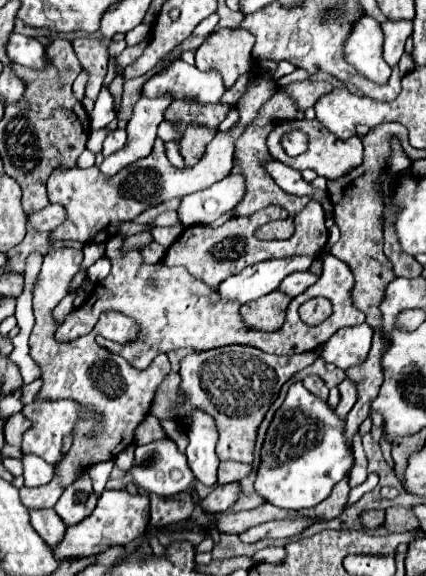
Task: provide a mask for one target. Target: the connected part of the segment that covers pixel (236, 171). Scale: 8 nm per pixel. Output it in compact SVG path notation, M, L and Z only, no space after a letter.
M233 166L231 174L213 186L185 196L179 214L183 214L183 224L211 224L223 212L235 208L245 196L245 178L239 166Z

